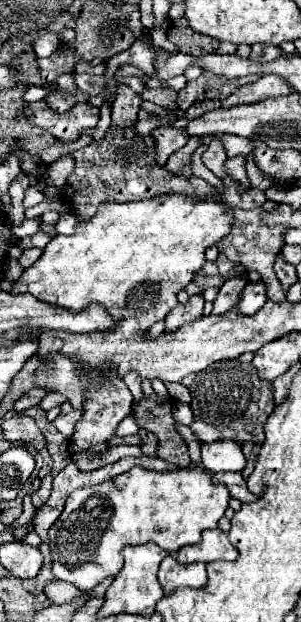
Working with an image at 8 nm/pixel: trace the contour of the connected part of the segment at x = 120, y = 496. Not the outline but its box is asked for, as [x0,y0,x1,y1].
[49,466,229,590]

